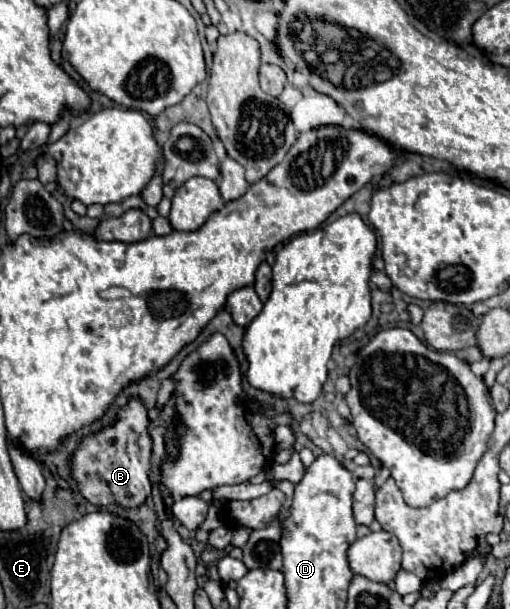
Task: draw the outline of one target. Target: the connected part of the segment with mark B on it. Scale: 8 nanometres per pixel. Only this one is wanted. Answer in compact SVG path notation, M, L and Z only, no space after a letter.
M130 400L126 408L118 412L116 424L84 438L72 456L72 476L78 482L80 494L90 500L96 506L108 506L108 504L122 504L128 508L144 504L144 500L150 496L150 480L148 480L148 470L150 470L150 450L152 450L152 440L148 434L148 412L146 406L140 400Z

